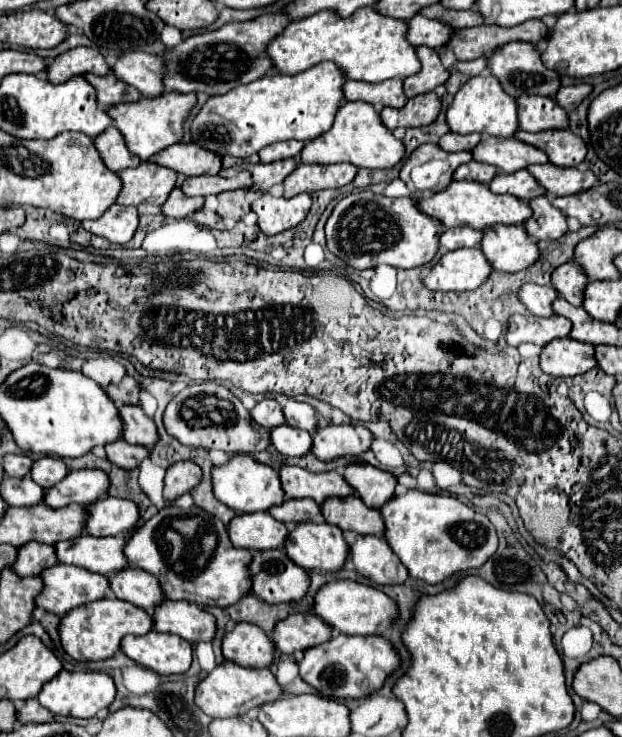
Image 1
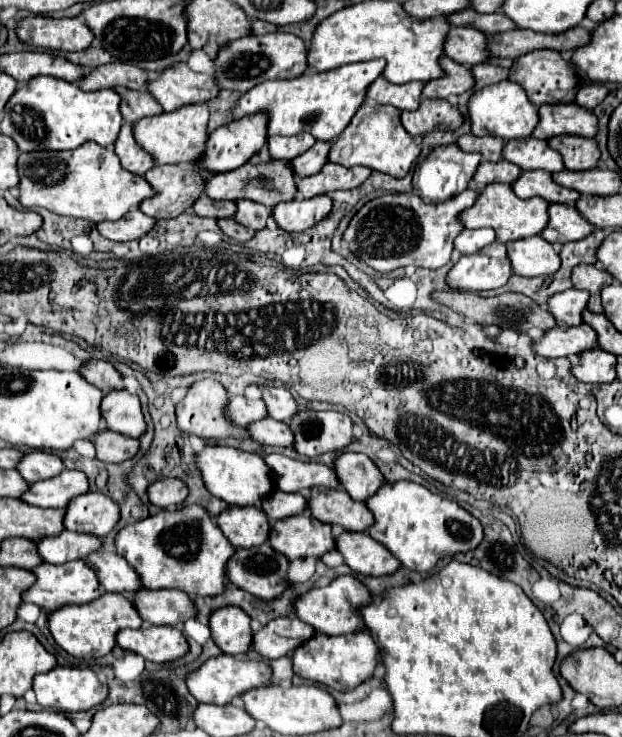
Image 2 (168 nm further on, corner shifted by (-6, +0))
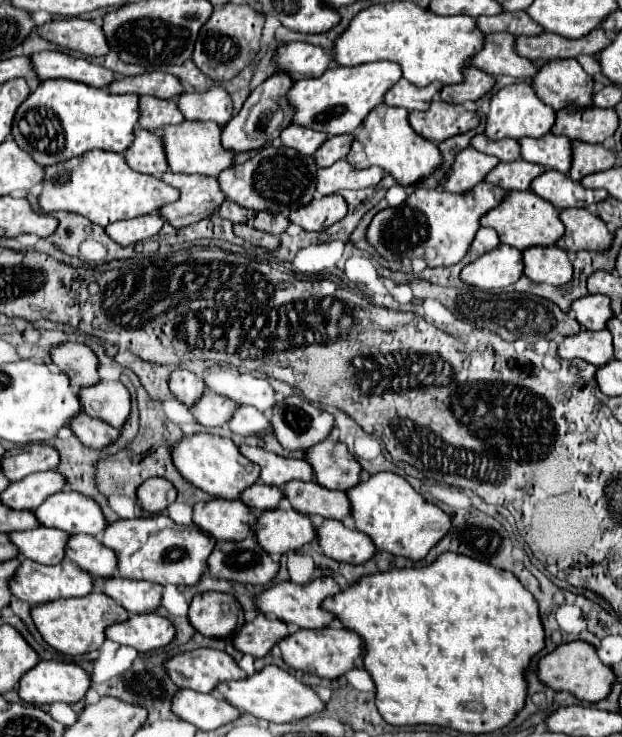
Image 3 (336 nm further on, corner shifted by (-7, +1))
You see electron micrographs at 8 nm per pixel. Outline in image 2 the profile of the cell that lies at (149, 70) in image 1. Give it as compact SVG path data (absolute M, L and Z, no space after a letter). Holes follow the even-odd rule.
M175 64L161 72L161 78L149 82L149 92L161 102L165 112L189 104L207 104L219 96L219 90L215 76L197 74L187 64Z

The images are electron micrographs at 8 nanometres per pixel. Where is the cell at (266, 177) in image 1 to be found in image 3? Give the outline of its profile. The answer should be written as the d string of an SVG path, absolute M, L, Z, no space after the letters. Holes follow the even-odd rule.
M336 135L336 137L326 139L326 141L320 145L320 149L314 153L316 165L318 165L318 167L330 167L330 165L334 165L336 161L344 159L346 153L350 151L352 139L354 139L354 135Z

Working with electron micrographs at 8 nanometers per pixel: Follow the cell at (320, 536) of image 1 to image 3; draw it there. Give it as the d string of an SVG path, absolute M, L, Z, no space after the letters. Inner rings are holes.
M294 509L264 511L254 525L254 533L264 551L278 555L300 551L304 545L316 539L316 527L310 517Z

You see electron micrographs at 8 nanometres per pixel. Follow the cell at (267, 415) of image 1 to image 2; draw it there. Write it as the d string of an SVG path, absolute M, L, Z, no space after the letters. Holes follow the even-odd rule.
M231 396L225 406L225 414L231 424L245 428L249 422L255 422L257 418L265 416L265 404L259 398L249 400L245 396Z

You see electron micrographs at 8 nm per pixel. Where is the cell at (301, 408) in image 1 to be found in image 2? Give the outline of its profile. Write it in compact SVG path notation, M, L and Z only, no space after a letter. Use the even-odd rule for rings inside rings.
M259 386L263 394L263 402L267 406L269 418L289 422L289 418L299 410L297 402L285 388L275 388L275 386Z

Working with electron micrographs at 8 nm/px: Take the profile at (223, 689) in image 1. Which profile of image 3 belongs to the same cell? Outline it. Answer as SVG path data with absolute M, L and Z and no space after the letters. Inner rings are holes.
M196 649L180 653L166 661L170 679L182 689L194 689L198 693L212 693L220 683L246 679L248 673L238 663L218 649Z

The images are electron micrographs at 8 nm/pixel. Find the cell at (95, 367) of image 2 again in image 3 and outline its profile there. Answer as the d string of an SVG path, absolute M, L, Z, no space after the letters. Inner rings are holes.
M62 343L52 349L52 361L70 377L74 389L84 389L96 385L98 375L98 357L84 343Z

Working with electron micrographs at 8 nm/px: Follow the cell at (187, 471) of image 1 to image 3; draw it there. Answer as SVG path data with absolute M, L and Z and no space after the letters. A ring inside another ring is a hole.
M150 479L138 487L136 495L138 495L138 501L144 507L144 511L162 513L168 505L172 505L176 501L178 491L166 479Z

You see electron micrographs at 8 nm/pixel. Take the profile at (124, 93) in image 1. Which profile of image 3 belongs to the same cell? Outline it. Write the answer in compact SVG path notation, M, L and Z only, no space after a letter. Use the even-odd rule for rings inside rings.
M140 97L140 119L138 125L148 131L158 131L164 125L180 123L184 121L182 113L178 113L178 107L172 99L158 99L158 97Z

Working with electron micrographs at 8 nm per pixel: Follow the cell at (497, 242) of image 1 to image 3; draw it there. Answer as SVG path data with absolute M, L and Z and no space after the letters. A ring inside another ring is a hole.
M556 245L530 247L522 251L524 275L536 283L566 285L572 279L572 263L568 253Z

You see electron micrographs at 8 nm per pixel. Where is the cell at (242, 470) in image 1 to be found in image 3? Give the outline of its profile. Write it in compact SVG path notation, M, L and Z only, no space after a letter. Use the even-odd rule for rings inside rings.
M204 433L188 435L172 449L172 453L174 453L174 465L178 467L182 477L218 499L238 499L242 495L242 489L248 489L260 479L258 465L246 461L246 457L242 457L232 439Z

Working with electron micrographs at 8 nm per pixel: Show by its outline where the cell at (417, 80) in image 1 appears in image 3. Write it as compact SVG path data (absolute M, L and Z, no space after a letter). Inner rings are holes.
M466 67L464 81L458 85L444 85L440 89L440 99L446 103L464 103L464 101L476 101L484 93L488 93L494 85L494 77L476 69L476 67Z

